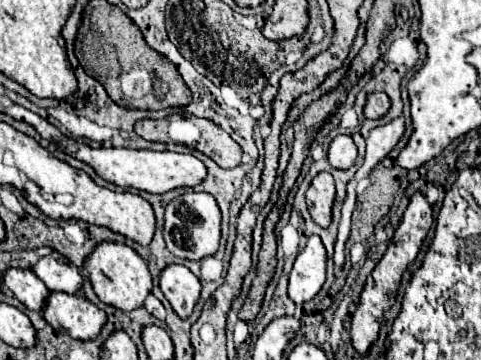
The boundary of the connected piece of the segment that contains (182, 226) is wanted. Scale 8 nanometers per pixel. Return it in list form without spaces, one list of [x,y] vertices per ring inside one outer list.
[[[185,192],[169,202],[165,208],[165,226],[163,236],[167,248],[177,258],[187,260],[201,260],[217,252],[219,236],[221,236],[221,212],[215,198],[207,192]]]

